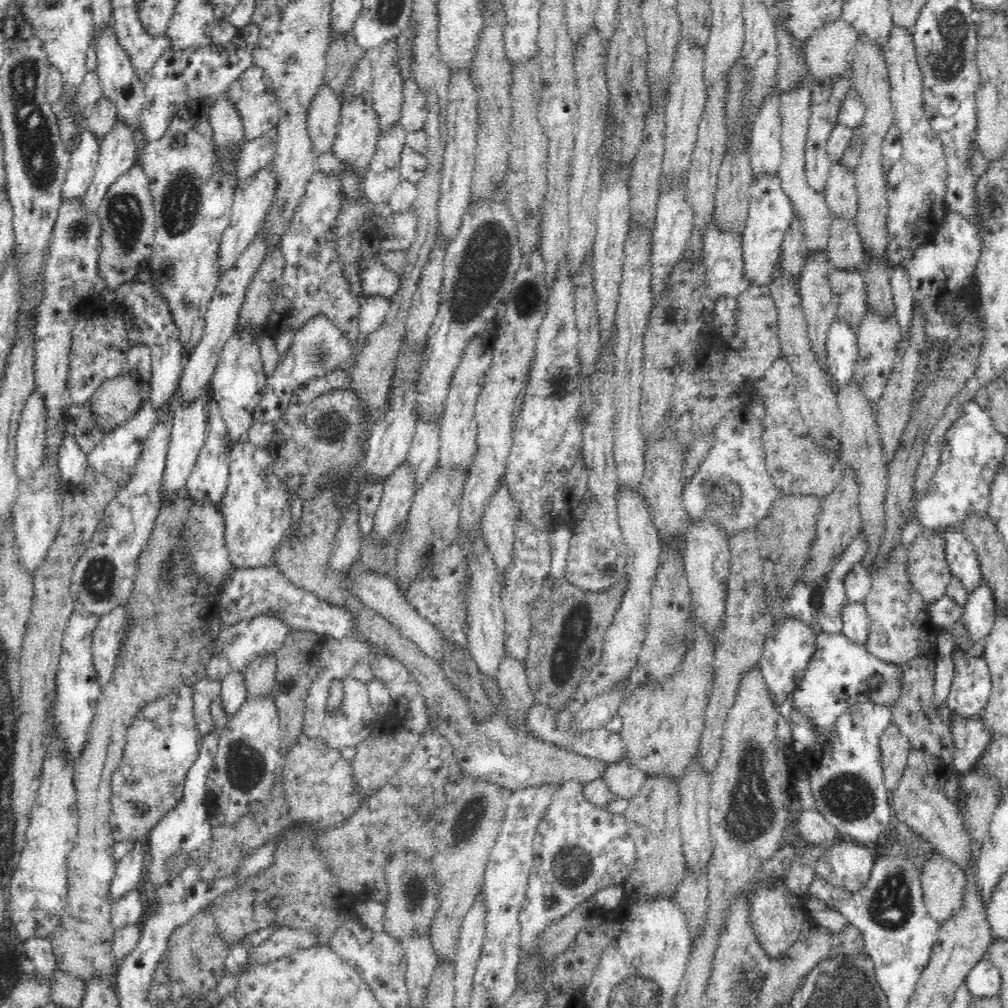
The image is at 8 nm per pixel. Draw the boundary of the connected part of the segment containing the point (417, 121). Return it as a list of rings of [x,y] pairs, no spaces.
[[[414,78],[406,79],[399,124],[407,133],[417,132],[424,129],[427,116],[427,99],[424,92],[420,91]]]

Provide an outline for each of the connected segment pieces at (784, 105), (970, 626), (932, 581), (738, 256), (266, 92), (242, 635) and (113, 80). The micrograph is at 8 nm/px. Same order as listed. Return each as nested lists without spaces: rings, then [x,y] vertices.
[[[808,72],[803,84],[792,93],[781,93],[780,111],[782,116],[783,147],[782,163],[777,174],[780,184],[786,196],[792,201],[795,214],[801,221],[803,232],[806,234],[806,247],[809,253],[818,251],[826,252],[830,238],[830,226],[833,215],[830,213],[825,201],[825,194],[814,190],[807,181],[805,172],[806,138],[808,133],[808,122],[810,122],[812,108],[812,80],[813,76]]]
[[[982,579],[982,584],[978,584],[978,588],[968,592],[968,602],[963,607],[962,614],[967,631],[966,640],[969,640],[972,653],[978,657],[983,654],[986,636],[992,631],[997,613],[992,590]]]
[[[924,529],[908,548],[907,576],[911,588],[927,604],[946,595],[953,578],[945,554],[945,540],[940,532]]]
[[[712,218],[710,224],[706,226],[706,232],[704,232],[702,239],[701,260],[705,264],[706,280],[710,285],[708,288],[710,302],[716,302],[720,297],[735,299],[750,288],[750,281],[744,275],[742,243],[743,237],[733,234],[733,232],[723,232],[715,218]]]
[[[254,64],[247,68],[226,94],[241,117],[246,141],[265,135],[279,124],[280,101],[263,68]]]
[[[260,614],[260,616],[254,617],[253,620],[244,620],[222,629],[216,641],[213,658],[208,663],[205,677],[211,678],[211,680],[219,680],[221,683],[230,672],[242,673],[252,660],[256,660],[256,656],[272,654],[272,652],[282,648],[286,638],[292,632],[290,627],[286,625],[286,621],[278,619],[275,614]]]
[[[106,26],[98,36],[93,36],[93,38],[96,39],[96,71],[101,81],[103,96],[114,102],[117,111],[117,121],[122,121],[124,125],[134,129],[135,138],[138,139],[138,152],[136,152],[136,162],[134,162],[134,165],[140,165],[142,164],[141,155],[143,149],[147,146],[148,142],[146,137],[144,137],[140,121],[146,105],[146,84],[136,77],[129,54],[121,47],[112,26]]]

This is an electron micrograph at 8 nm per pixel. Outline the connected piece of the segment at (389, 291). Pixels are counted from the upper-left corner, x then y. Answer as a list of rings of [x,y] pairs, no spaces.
[[[376,256],[371,263],[365,259],[360,260],[360,280],[362,296],[382,295],[388,299],[396,294],[401,275],[388,269],[380,257]]]

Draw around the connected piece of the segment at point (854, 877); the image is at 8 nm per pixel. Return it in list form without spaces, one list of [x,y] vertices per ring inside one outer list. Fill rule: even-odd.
[[[833,842],[832,848],[820,856],[815,864],[815,876],[825,880],[839,892],[854,893],[870,878],[875,859],[874,847],[851,842]]]

